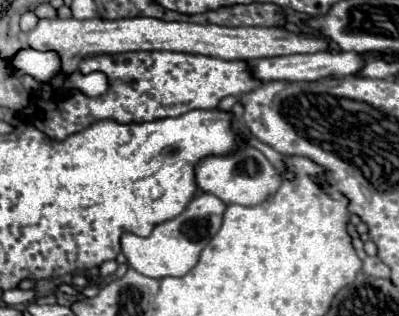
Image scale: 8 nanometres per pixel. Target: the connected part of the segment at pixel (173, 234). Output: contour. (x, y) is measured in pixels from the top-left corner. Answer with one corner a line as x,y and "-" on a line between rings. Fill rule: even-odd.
202,193
202,195
194,197
178,217
156,225
148,237
124,235
122,253
126,255
128,265
132,269
136,269
138,273
142,273
146,277
154,277
154,279
182,277
196,265
200,251
208,245
208,241
220,229
224,209
226,209
226,205
218,197
214,197
210,193

